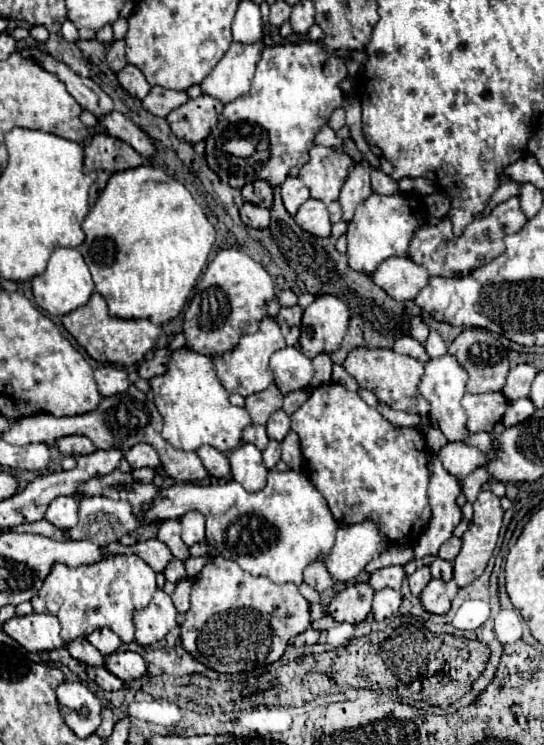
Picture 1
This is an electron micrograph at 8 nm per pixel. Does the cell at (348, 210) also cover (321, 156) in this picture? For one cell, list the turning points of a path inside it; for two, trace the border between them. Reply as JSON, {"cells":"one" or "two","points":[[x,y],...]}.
{"cells":"two","points":[[337,203],[341,189],[343,188],[345,181],[347,180],[350,168],[356,162]]}

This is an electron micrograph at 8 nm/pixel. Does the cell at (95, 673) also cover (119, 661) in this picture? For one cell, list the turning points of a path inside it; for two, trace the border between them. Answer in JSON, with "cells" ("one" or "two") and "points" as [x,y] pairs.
{"cells":"two","points":[[104,666],[107,667],[107,669],[111,673],[113,673],[113,675],[116,675],[117,677],[119,677],[119,679],[122,679],[127,685]]}

